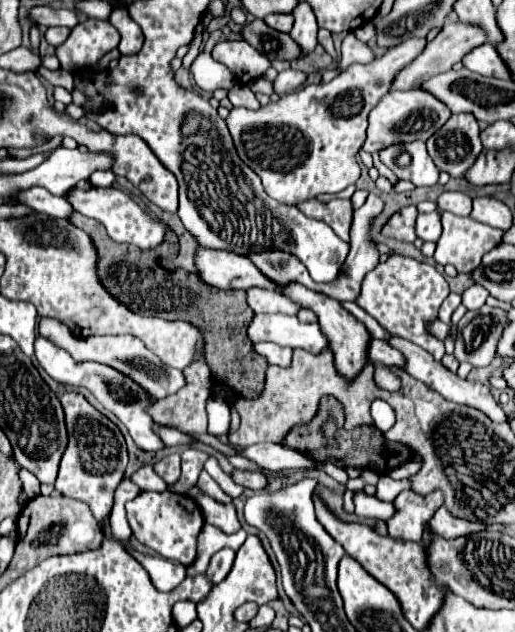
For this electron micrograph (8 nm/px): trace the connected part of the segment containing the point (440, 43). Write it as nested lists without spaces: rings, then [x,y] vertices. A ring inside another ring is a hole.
[[[456,23],[456,25],[446,25],[428,45],[426,49],[416,57],[416,61],[412,61],[410,65],[406,65],[406,69],[402,69],[402,73],[398,73],[398,77],[394,77],[394,85],[390,85],[390,91],[400,91],[400,89],[418,89],[422,87],[422,81],[428,81],[430,77],[450,71],[454,63],[462,61],[462,57],[466,53],[470,53],[470,49],[482,45],[486,41],[486,33],[480,27],[472,27],[472,25],[464,25],[464,23]]]

